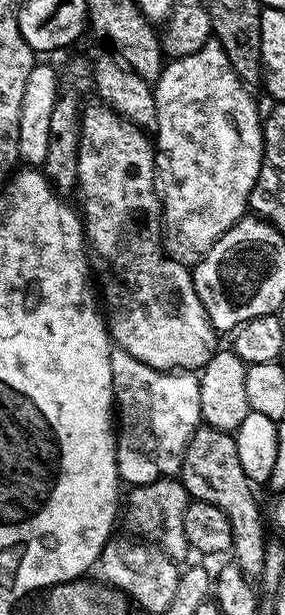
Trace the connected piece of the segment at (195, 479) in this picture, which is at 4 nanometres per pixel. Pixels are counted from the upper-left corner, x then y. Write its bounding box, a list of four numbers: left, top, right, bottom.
[178,425,268,580]

